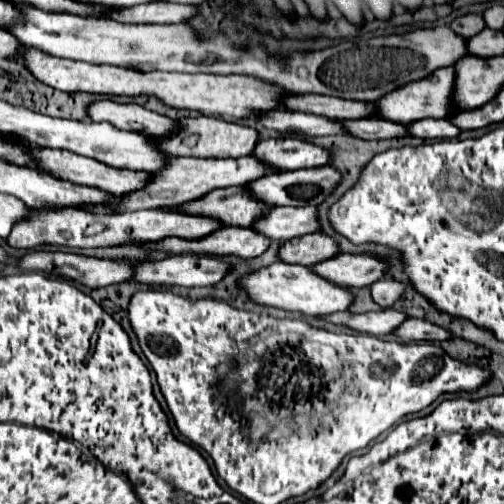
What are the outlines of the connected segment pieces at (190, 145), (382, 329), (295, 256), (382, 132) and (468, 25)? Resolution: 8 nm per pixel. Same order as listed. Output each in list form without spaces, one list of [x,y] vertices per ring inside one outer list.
[[[199,116],[199,118],[185,118],[181,120],[183,134],[179,132],[175,138],[165,138],[159,140],[161,148],[169,152],[171,156],[199,156],[199,158],[241,158],[253,154],[259,138],[259,132],[251,126],[241,126],[233,122],[225,122],[221,118],[209,118],[209,116]]]
[[[395,308],[367,312],[367,314],[351,314],[351,312],[335,312],[333,316],[323,316],[333,324],[345,324],[357,332],[367,332],[373,336],[385,336],[397,330],[405,320],[407,314]]]
[[[323,232],[305,234],[299,238],[287,240],[287,242],[283,242],[283,246],[279,250],[279,256],[283,262],[301,264],[301,266],[309,266],[309,268],[323,260],[329,260],[337,254],[339,254],[337,242]]]
[[[377,118],[377,120],[349,120],[343,122],[345,130],[357,138],[365,138],[365,140],[383,140],[383,138],[403,138],[409,136],[407,132],[407,124],[401,122],[391,122],[385,118]]]
[[[467,14],[467,16],[461,16],[461,18],[455,18],[451,22],[451,28],[453,32],[457,32],[459,36],[463,36],[465,40],[477,36],[477,32],[481,32],[485,28],[485,20],[483,16],[477,16],[477,14]]]

